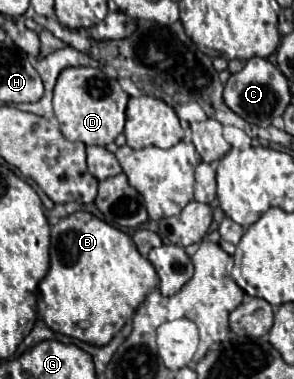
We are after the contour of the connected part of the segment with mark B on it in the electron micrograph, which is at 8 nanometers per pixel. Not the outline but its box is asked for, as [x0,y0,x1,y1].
[37,211,157,345]

